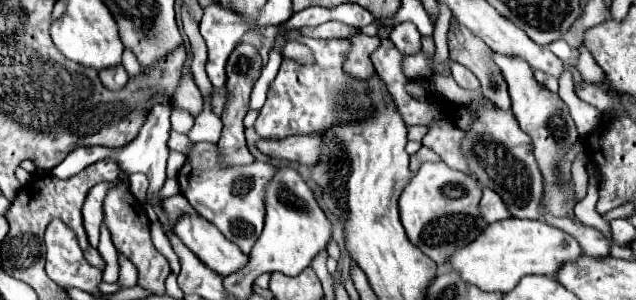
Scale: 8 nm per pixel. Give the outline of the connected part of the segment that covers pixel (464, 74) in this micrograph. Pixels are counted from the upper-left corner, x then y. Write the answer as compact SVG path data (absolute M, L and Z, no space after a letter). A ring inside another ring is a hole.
M452 62L451 74L455 78L455 82L461 86L461 88L471 88L471 90L477 90L479 88L479 82L475 80L475 76L461 64Z

